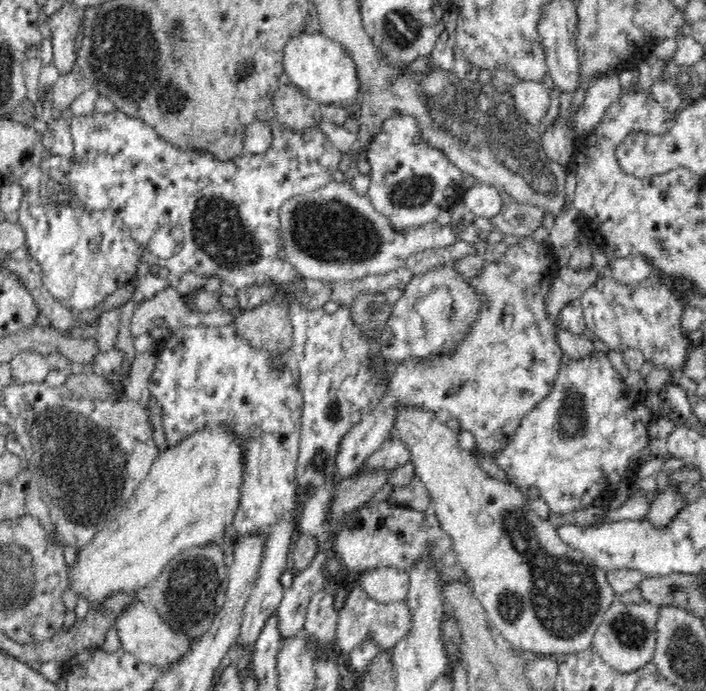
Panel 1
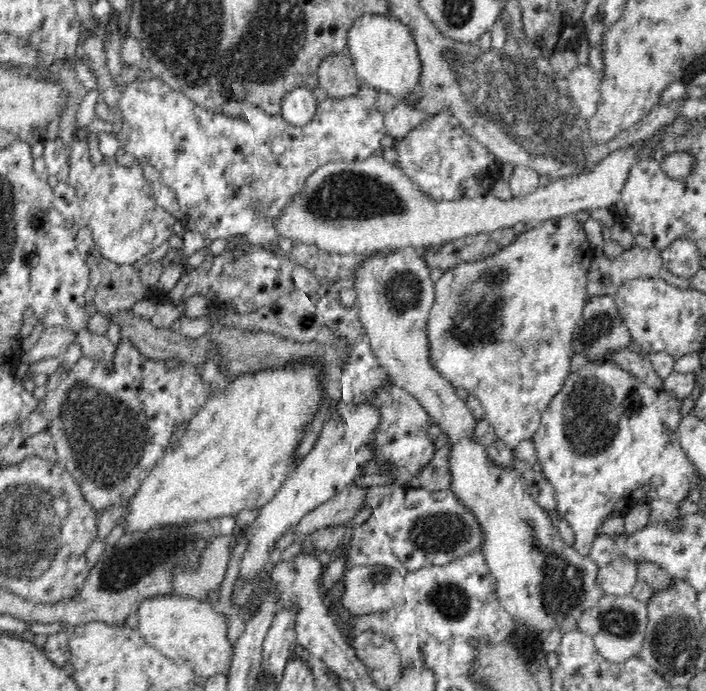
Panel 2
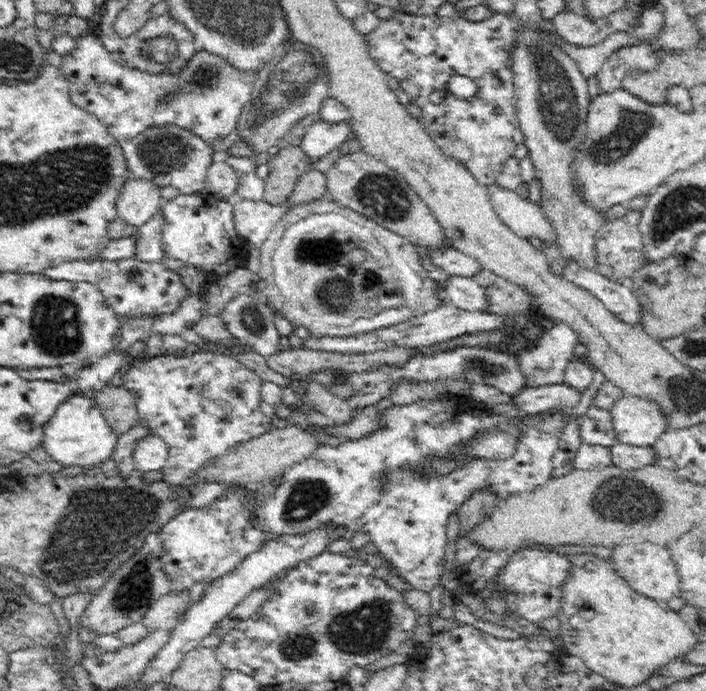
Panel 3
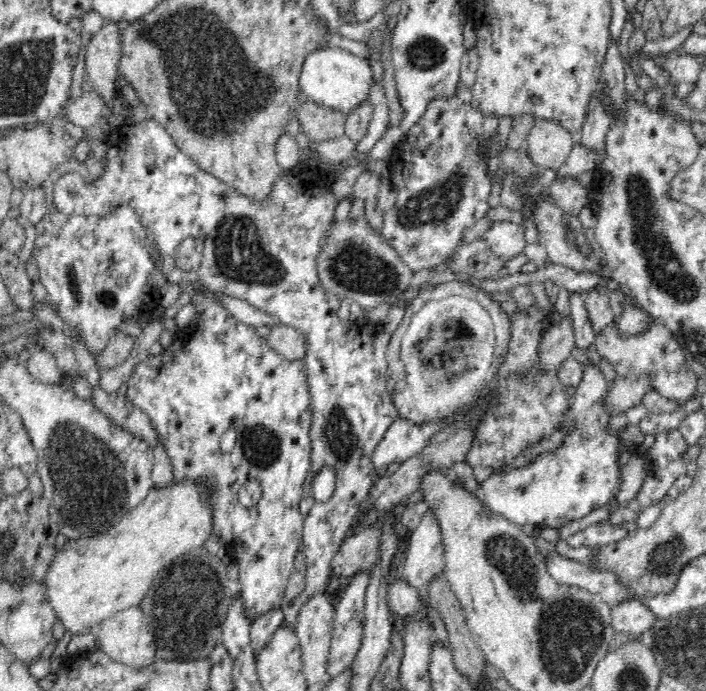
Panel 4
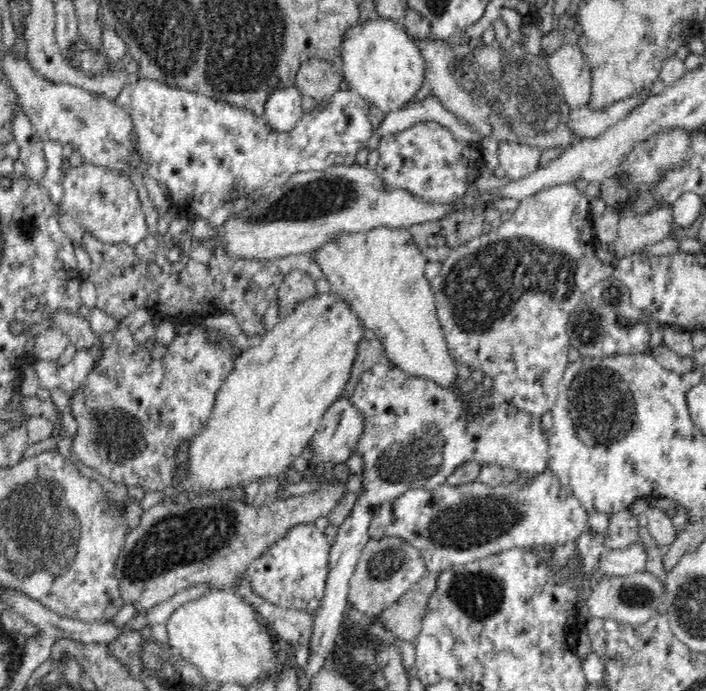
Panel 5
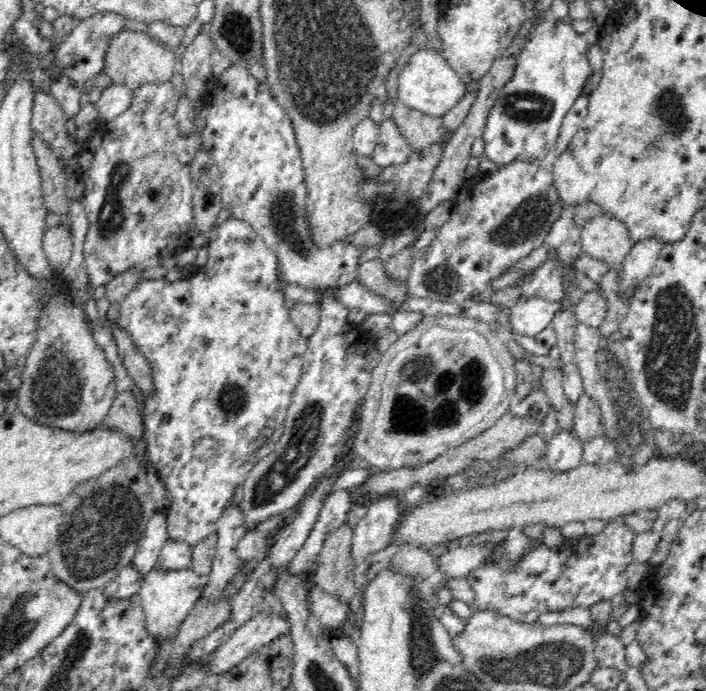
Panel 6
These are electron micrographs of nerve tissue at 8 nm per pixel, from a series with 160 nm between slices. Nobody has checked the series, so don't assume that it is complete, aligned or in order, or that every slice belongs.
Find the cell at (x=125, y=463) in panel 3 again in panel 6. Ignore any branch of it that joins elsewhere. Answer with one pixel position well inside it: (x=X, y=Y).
(x=391, y=149)

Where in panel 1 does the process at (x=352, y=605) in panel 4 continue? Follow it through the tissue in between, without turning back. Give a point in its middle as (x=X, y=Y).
(x=362, y=620)

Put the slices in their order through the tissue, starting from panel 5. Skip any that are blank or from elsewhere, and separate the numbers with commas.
5, 2, 1, 4, 6, 3

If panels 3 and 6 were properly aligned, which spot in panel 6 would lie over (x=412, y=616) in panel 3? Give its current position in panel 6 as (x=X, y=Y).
(x=101, y=291)

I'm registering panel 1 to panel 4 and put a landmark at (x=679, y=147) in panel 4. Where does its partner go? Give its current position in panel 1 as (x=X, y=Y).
(x=657, y=108)

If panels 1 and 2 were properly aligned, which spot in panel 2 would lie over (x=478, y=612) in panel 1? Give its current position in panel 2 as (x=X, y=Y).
(x=479, y=600)

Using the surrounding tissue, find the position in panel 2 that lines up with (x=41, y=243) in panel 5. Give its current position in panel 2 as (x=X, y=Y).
(x=48, y=238)

